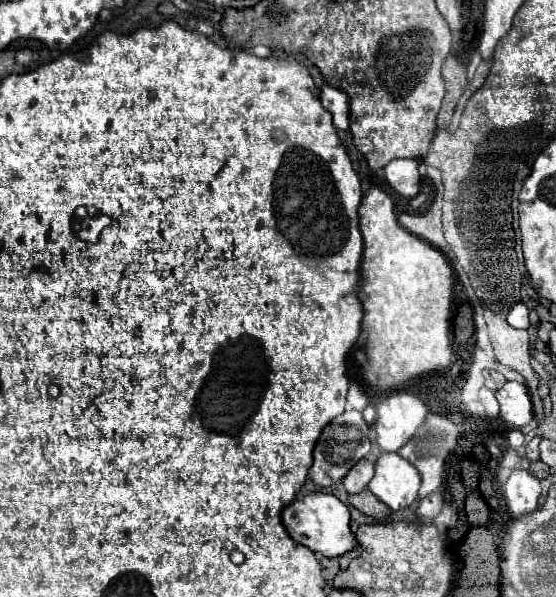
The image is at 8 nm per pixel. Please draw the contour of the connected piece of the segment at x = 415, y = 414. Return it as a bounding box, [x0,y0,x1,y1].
[373,390,429,452]

